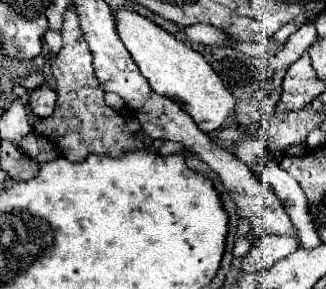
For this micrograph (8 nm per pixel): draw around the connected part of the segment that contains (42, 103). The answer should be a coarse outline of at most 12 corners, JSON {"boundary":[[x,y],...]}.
{"boundary":[[43,84],[31,92],[29,106],[37,118],[55,110],[55,92]]}

